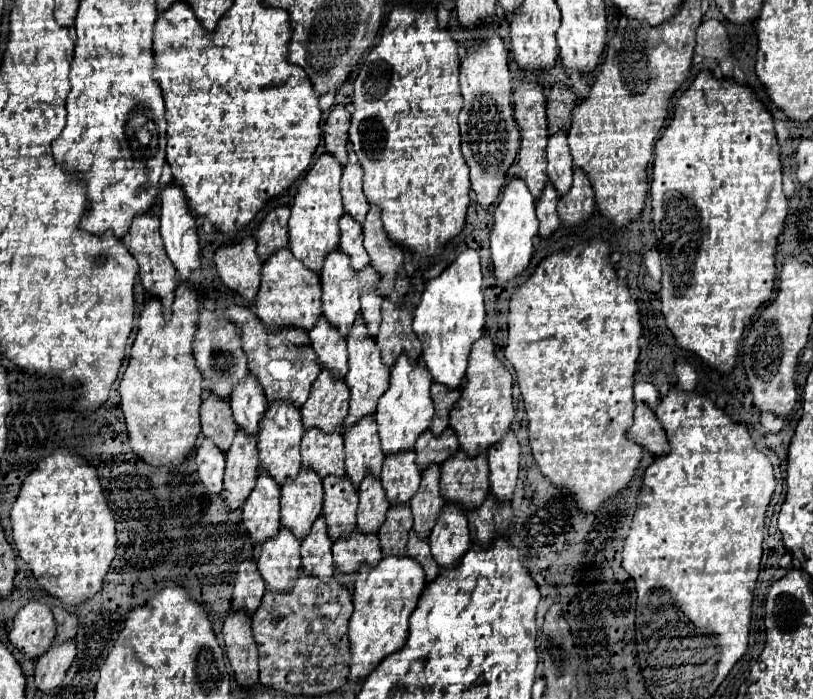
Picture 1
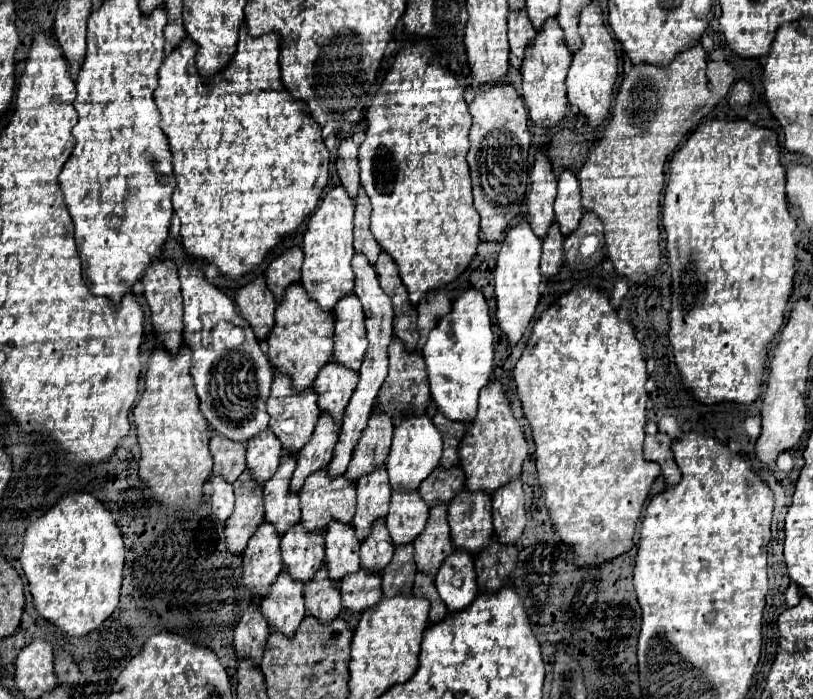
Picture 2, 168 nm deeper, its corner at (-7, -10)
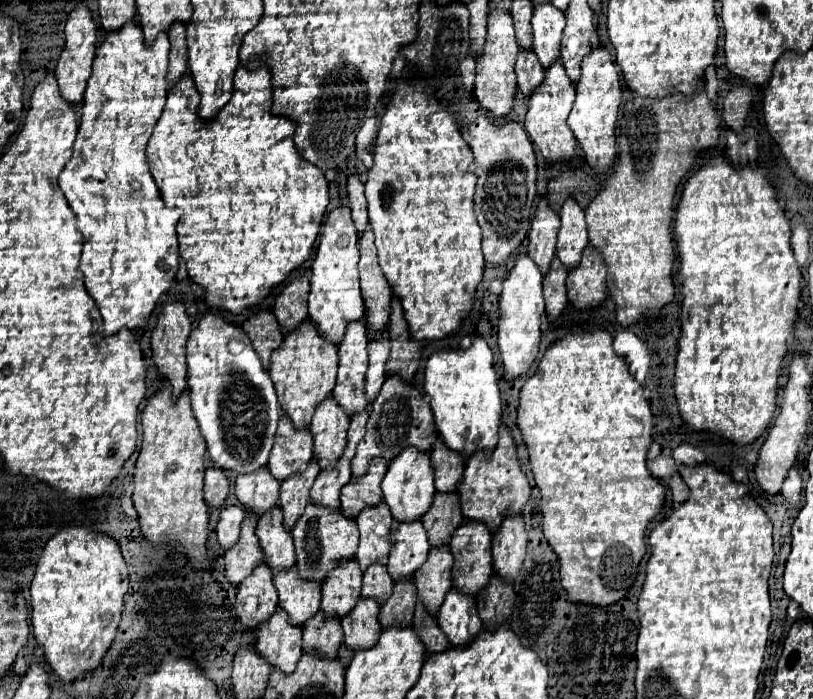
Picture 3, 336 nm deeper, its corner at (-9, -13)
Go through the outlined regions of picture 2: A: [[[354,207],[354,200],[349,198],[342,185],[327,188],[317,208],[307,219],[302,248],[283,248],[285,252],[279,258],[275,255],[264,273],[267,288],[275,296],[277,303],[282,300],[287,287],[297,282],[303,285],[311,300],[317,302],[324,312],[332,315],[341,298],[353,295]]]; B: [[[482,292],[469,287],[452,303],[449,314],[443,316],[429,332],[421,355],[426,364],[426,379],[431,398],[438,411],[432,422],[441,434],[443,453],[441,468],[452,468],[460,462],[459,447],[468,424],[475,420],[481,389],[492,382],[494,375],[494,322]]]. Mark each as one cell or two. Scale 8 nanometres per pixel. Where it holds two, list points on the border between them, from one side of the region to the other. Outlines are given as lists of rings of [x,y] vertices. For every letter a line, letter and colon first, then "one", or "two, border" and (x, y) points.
A: two, border (301, 248), (303, 261), (300, 269), (300, 281)
B: two, border (437, 411), (449, 419), (460, 421), (467, 425)

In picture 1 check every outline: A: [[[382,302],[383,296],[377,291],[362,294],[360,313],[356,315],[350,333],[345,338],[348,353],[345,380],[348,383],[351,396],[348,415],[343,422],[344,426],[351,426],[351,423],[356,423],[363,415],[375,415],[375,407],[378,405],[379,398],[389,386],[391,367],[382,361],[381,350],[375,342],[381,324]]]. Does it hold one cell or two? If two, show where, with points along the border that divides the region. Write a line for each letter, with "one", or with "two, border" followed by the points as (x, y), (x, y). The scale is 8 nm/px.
A: two, border (360, 312), (363, 321), (367, 325), (368, 332), (374, 338)

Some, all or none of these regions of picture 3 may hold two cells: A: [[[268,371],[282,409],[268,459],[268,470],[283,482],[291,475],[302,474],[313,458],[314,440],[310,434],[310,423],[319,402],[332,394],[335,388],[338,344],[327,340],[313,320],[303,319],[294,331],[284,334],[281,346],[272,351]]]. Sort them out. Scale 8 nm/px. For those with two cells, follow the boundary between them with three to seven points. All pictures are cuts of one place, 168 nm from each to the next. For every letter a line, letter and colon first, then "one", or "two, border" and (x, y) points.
A: two, border (282, 412), (286, 414), (296, 427), (309, 426)

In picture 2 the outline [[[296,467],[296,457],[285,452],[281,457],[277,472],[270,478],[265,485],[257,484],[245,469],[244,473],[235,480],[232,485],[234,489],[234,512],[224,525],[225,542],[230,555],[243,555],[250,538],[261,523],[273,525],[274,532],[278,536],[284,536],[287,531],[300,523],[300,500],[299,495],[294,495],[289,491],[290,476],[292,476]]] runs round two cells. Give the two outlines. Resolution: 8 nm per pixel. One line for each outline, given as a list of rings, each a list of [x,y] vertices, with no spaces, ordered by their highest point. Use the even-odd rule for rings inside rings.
[[[285,452],[281,457],[277,472],[263,488],[264,523],[273,525],[278,536],[284,536],[287,531],[300,523],[299,495],[289,491],[290,476],[296,467],[296,457]]]
[[[246,469],[232,486],[234,512],[224,525],[224,539],[230,555],[243,555],[250,538],[264,523],[263,488]]]

